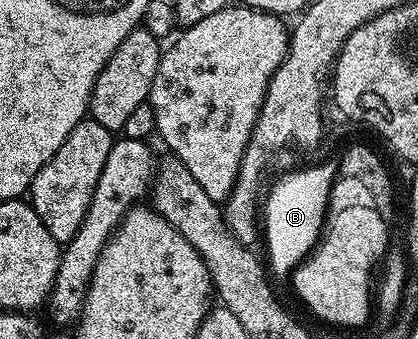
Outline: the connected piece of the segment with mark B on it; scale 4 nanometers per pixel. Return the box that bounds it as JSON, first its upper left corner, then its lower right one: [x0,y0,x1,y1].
[262,159,339,278]

